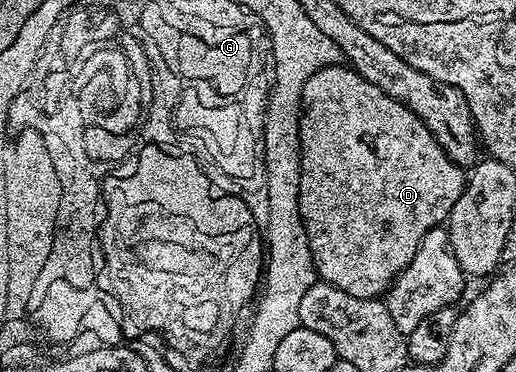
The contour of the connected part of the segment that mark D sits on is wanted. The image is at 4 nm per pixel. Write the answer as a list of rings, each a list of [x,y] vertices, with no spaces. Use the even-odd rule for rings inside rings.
[[[344,63],[327,65],[306,81],[302,112],[300,114],[300,214],[306,227],[308,246],[312,252],[312,262],[316,264],[319,280],[346,291],[346,295],[355,297],[379,298],[387,294],[396,276],[414,259],[422,239],[430,230],[443,226],[450,214],[454,203],[464,193],[466,173],[461,166],[455,165],[442,151],[442,147],[434,139],[434,135],[421,123],[414,114],[402,103],[398,103],[390,95],[386,95],[374,83],[357,73],[355,69]]]

